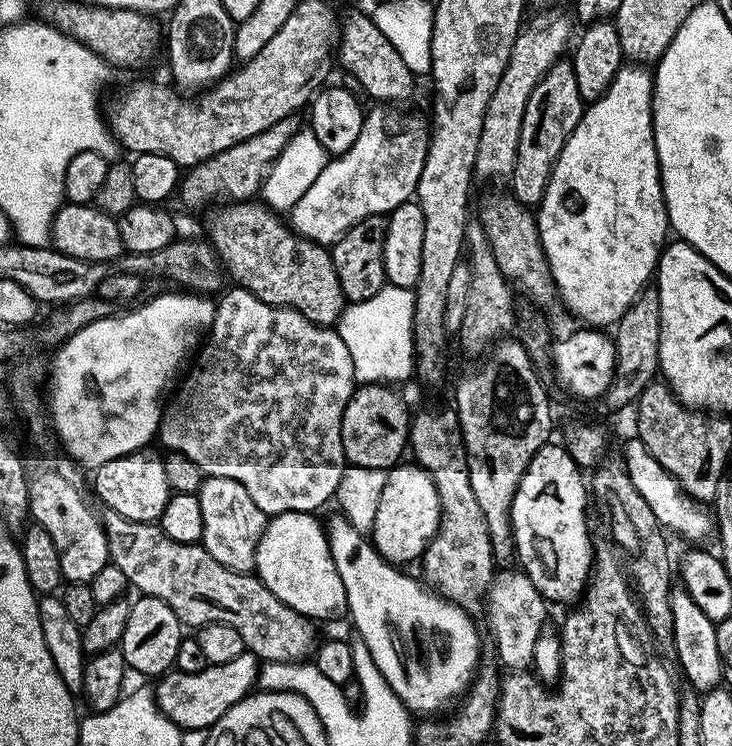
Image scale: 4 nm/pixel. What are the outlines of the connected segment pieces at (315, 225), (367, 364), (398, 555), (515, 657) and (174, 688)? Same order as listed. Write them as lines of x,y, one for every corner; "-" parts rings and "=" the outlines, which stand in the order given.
380,106
367,109
364,125
354,141
354,146
340,156
329,159
325,163
322,174
314,178
314,186
298,198
298,202
290,209
290,227
298,236
313,240
315,244
331,246
358,222
371,216
387,217
398,206
409,203
415,197
418,178
422,178
422,166
428,153
429,125
420,116
384,116
=
386,284
373,298
349,303
345,313
337,320
336,329
350,351
357,383
398,384
396,382
413,377
415,344
411,335
414,296
415,293
409,288
=
412,462
401,463
388,472
382,489
381,505
374,520
370,539
380,557
390,564
408,566
411,560
419,561
434,538
440,525
438,490
428,477
426,469
=
522,570
515,571
497,571
493,575
486,593
486,608
488,604
488,628
496,639
496,652
505,669
524,670
532,663
534,642
540,629
545,627
549,605
528,575
=
247,650
238,658
234,658
234,662
209,664
206,670
198,670
198,674
169,670
155,681
156,701
162,710
162,714
170,717
182,730
208,730
218,722
218,718
222,718
222,714
226,714
226,710
230,710
230,706
234,706
239,700
243,700
257,687
257,671
258,661

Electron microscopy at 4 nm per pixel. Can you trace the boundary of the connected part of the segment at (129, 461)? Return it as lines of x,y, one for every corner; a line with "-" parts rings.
145,446
139,452
131,452
125,456
114,458
105,464
95,465
96,477
90,484
96,487
96,496
105,505
107,511
122,514
130,522
150,524
159,521
162,510
166,510
166,502
170,489
166,482
166,466
161,453
151,452

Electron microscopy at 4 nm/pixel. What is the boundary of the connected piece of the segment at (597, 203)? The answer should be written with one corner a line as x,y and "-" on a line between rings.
632,62
618,70
614,82
610,82
610,86
604,91
603,96
591,101
585,107
578,126
574,126
570,138
566,138
566,146
562,146
562,154
558,154
556,165
550,174
550,182
546,186
546,194
538,206
538,211
535,213
536,225
540,231
542,250
546,254
552,277
556,283
559,303
561,305
564,303
578,319
584,320
580,322
588,326
612,326
615,325
617,320
622,318
622,314
626,314
626,310
636,301
638,294
649,287
656,271
656,266
660,263
660,254
664,251
666,241
669,239
667,236
670,236
668,211
664,205
664,191
660,185
660,163
656,153
654,126
652,125
653,83
653,73
639,63

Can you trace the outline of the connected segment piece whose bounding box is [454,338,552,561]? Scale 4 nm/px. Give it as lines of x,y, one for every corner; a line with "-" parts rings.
505,338
497,340
486,353
486,358
479,361
477,368
472,368
460,381
456,384
456,404
454,403
454,411
456,417
460,420
460,433
464,439
464,449
468,452
468,473
470,474
470,486
474,490
474,498
478,498
478,506
482,509
482,514
486,518
486,530
490,530
490,546
492,547
493,557
497,561
512,560
514,556
514,545
512,543
512,503
514,502
514,494
516,487
520,484
522,474
526,470
526,466
530,466
530,462
534,458
534,454
543,444
549,443
552,432
552,408
548,405
548,392
544,389
544,384
540,381
537,365
532,363
532,359
526,354
521,341
514,338

